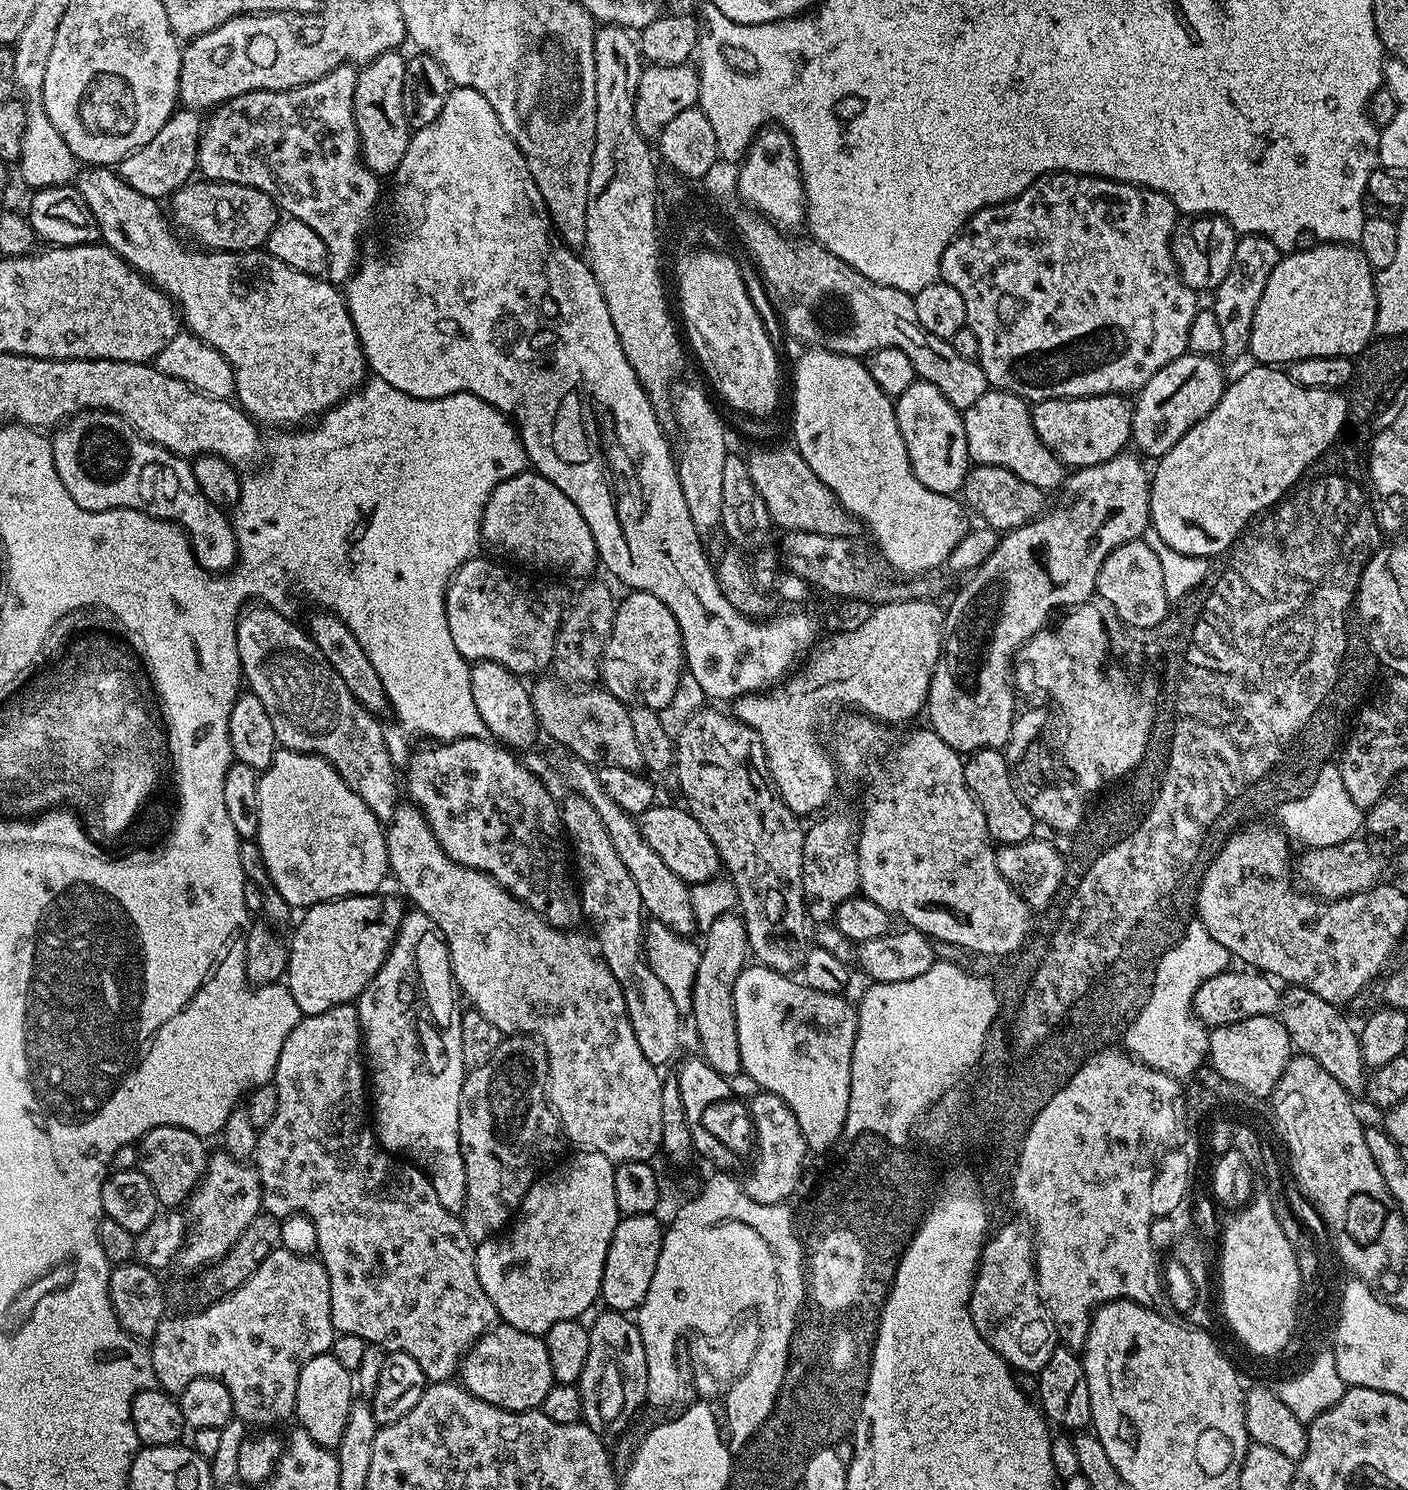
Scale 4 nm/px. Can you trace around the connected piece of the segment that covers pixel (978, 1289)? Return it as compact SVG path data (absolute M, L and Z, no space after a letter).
M1004 1224L991 1233L980 1253L980 1267L976 1269L968 1308L972 1311L974 1326L978 1326L978 1334L986 1338L988 1345L1006 1363L1017 1373L1039 1374L1058 1347L1058 1337L1039 1293L1033 1237L1029 1229L1020 1224Z

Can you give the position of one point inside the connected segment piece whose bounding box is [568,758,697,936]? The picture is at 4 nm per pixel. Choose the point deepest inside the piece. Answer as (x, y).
(665, 897)

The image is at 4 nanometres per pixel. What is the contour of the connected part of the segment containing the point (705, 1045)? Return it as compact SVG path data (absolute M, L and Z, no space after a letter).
M730 911L719 916L703 935L704 944L700 948L698 974L694 980L690 1019L700 1039L699 1055L702 1059L714 1066L718 1074L735 1078L742 1072L742 1054L738 1048L738 1026L732 991L738 974L746 967L750 956L746 926L735 911Z

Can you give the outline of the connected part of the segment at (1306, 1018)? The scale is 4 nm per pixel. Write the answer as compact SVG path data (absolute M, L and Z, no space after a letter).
M1295 986L1287 991L1280 1002L1278 1019L1286 1026L1293 1049L1301 1056L1314 1058L1314 1062L1318 1062L1318 1066L1322 1066L1334 1082L1341 1084L1349 1096L1363 1097L1366 1092L1366 1069L1357 1029L1348 1025L1347 1018L1340 1013L1343 1011L1337 1005L1318 998L1318 994Z

